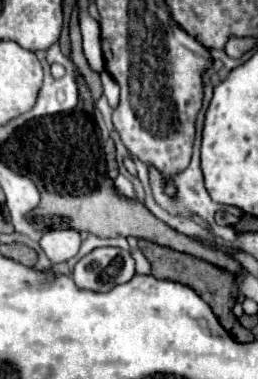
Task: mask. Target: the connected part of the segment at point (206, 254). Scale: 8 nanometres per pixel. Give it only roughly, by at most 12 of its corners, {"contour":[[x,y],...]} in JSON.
{"contour":[[109,183],[57,195],[41,187],[39,229],[137,237],[233,275],[241,263],[159,221]]}

